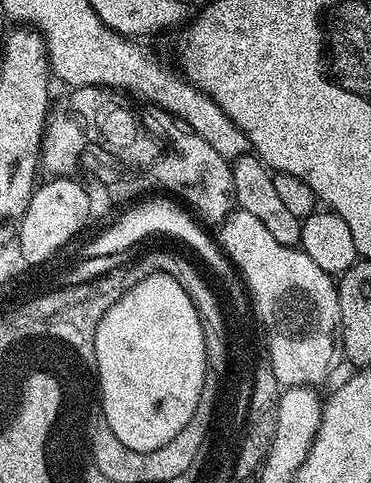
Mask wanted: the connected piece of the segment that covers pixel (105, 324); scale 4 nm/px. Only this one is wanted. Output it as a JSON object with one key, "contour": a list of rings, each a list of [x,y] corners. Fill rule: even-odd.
{"contour":[[[167,273],[149,275],[145,279],[141,279],[141,283],[137,283],[125,295],[121,295],[121,299],[117,299],[117,303],[113,303],[109,307],[109,311],[105,311],[105,315],[97,323],[95,349],[101,412],[108,421],[109,427],[112,428],[113,434],[125,447],[137,452],[154,451],[159,447],[164,447],[165,443],[169,443],[177,435],[175,429],[181,429],[183,426],[185,415],[189,415],[191,408],[193,408],[193,395],[198,390],[201,369],[206,367],[205,339],[202,337],[202,331],[201,319],[189,299],[189,295],[181,287],[181,283],[177,283],[177,279],[173,279]]]}

